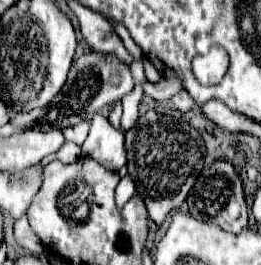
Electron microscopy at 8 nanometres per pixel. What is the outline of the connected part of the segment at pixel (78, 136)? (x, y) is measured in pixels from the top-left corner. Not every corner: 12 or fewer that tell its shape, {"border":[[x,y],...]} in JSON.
{"border":[[89,122],[65,128],[65,138],[81,146]]}

